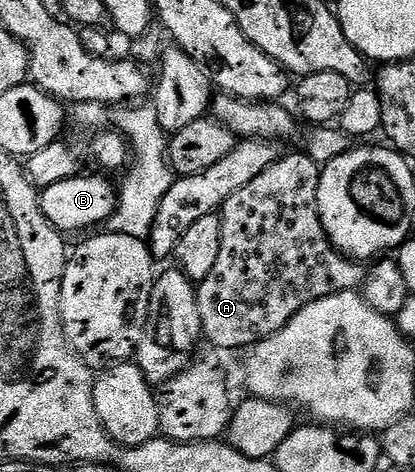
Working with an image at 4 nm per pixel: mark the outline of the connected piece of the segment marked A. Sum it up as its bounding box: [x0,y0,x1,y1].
[197,150,368,350]

